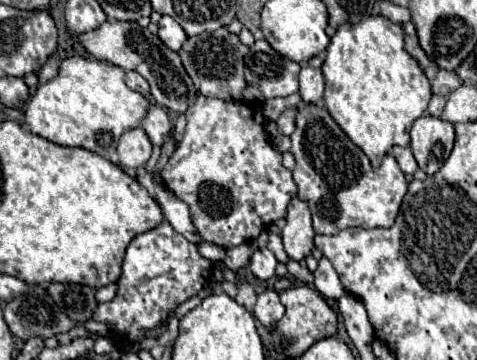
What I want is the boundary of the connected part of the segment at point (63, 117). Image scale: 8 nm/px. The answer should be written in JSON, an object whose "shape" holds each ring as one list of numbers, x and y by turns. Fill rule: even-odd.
{"shape":[[84,57,64,59,60,65,60,73,46,85,40,85,28,101,26,123,28,123,30,131,56,145,62,145,62,147,82,147,82,149,98,153,106,159,116,159,116,145,118,145,122,133,140,127,140,121,146,117,148,105,150,105,150,101,142,93,126,87,124,75,126,73,122,67,106,63,106,61,84,59]]}

